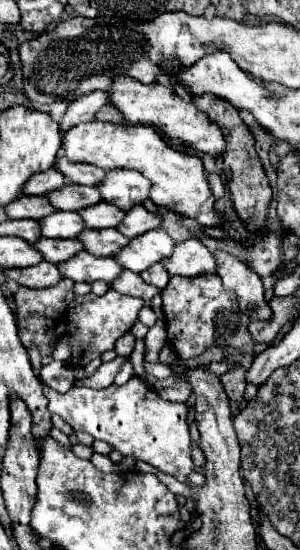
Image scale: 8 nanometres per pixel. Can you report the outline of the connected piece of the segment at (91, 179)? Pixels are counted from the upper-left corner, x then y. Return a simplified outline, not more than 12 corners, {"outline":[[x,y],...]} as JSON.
{"outline":[[56,158],[56,168],[75,184],[96,186],[106,170]]}

